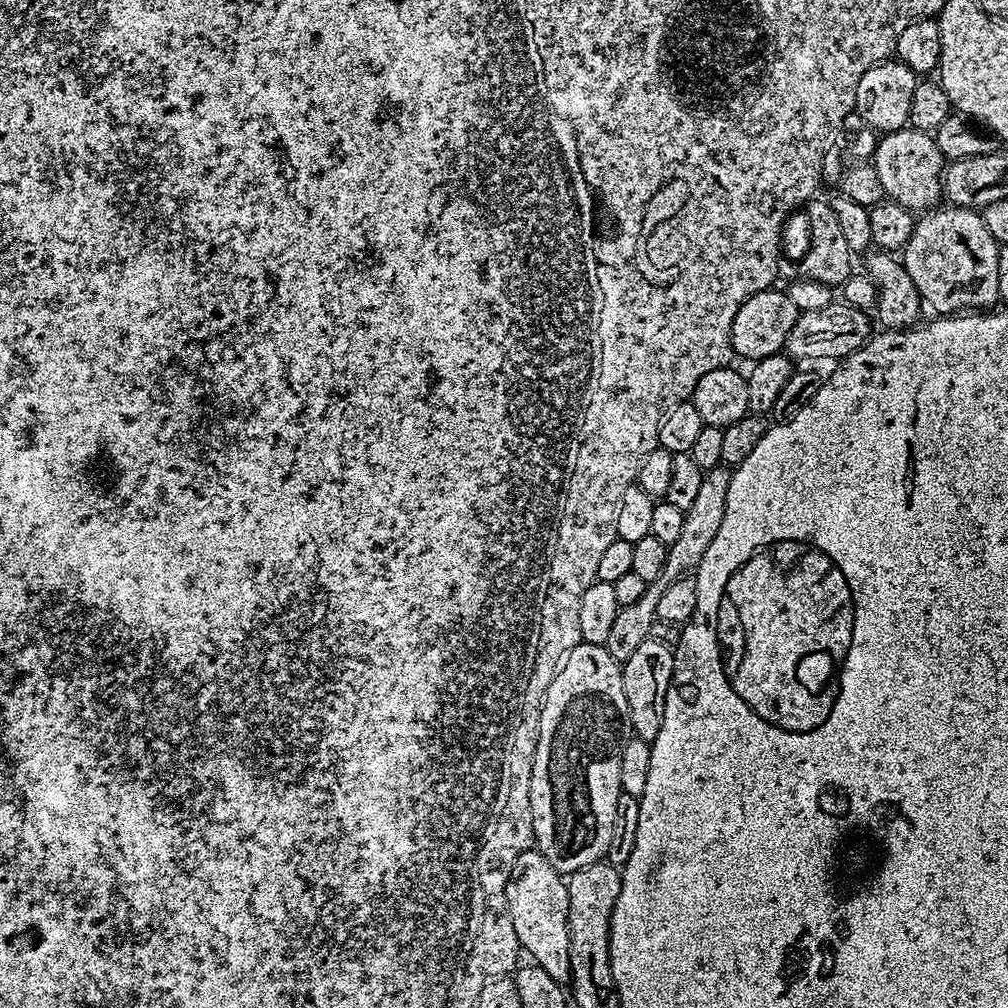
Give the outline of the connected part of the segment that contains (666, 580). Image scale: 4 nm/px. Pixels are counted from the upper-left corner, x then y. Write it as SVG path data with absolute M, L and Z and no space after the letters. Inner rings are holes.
M727 467L712 468L704 474L700 484L699 493L696 495L690 510L684 512L682 518L682 531L677 541L668 545L666 554L666 566L662 566L662 574L654 578L654 582L648 584L648 588L638 598L638 602L632 602L630 606L621 608L614 618L614 627L606 638L604 647L608 649L610 658L623 662L642 646L642 642L650 639L652 627L656 625L656 611L666 586L678 582L684 576L695 573L699 568L702 558L706 558L706 550L710 550L710 542L714 542L714 534L718 534L718 526L722 526L722 518L726 518L726 494L730 490L732 472Z

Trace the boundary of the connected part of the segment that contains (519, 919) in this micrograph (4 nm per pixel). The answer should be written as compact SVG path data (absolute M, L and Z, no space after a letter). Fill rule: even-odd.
M538 850L523 852L514 862L510 870L510 878L506 886L506 902L508 903L508 913L510 922L514 922L514 934L518 934L518 942L521 949L530 955L531 963L537 964L554 982L567 985L571 981L570 974L570 930L568 929L568 886L565 877Z

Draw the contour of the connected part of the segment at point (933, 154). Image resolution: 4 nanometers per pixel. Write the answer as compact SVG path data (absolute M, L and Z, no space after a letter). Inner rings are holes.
M911 126L883 133L876 141L874 163L884 195L891 203L901 204L913 214L923 214L941 203L946 158L938 150L933 133Z

